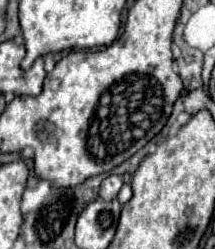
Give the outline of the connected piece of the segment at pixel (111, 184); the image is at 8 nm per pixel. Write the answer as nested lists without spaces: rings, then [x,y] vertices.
[[[108,175],[100,187],[100,197],[106,201],[112,201],[112,199],[116,199],[120,187],[122,187],[122,177],[120,175]]]

